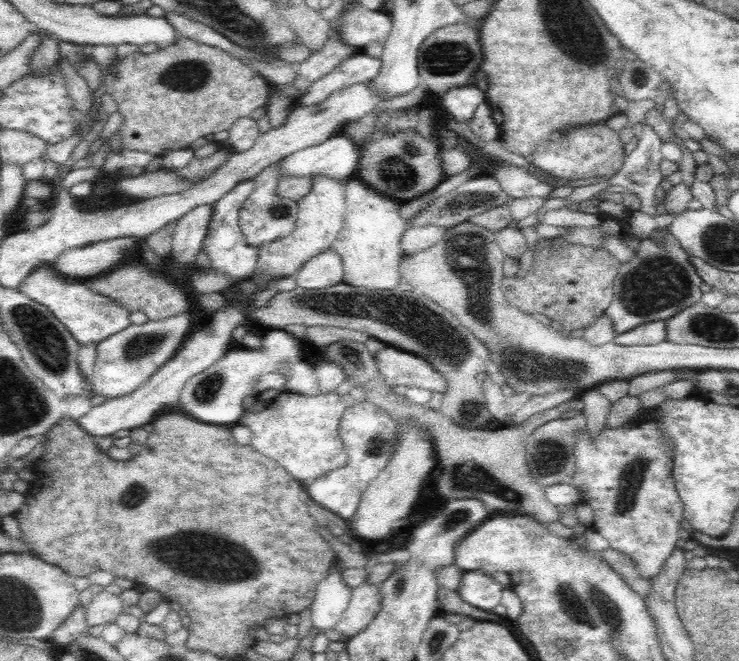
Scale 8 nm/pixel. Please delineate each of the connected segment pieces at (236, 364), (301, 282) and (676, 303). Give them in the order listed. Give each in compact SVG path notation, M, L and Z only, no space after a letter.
M272 330L264 336L264 342L254 350L238 350L232 348L220 357L218 362L206 368L203 372L192 376L180 391L178 408L182 413L208 424L234 424L246 413L243 409L243 399L246 396L258 396L253 389L256 380L265 373L279 373L283 377L288 374L289 388L304 396L318 396L318 376L315 366L308 364L300 354L307 347L305 342L296 340L292 334L284 330Z
M330 248L304 262L304 266L300 266L293 277L298 287L310 290L342 283L343 274L342 257Z
M668 226L661 229L660 236L661 243L656 243L650 237L641 239L634 257L620 265L619 273L613 282L612 302L604 312L604 315L612 321L615 336L624 334L628 330L636 328L639 324L666 320L666 318L670 318L680 311L692 309L702 298L703 293L700 291L700 286L704 284L704 281L702 281L700 274L696 272L695 263L692 263L692 256L682 247L680 241L671 233Z

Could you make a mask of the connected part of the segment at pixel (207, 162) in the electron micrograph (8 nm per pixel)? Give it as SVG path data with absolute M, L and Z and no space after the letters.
M221 144L216 152L204 158L194 157L185 168L178 168L178 170L174 170L174 173L182 181L202 182L215 174L233 153L232 147L228 147L227 144Z

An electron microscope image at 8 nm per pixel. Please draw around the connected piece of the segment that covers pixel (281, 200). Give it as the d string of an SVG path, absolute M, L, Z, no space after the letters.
M279 160L270 164L256 179L255 185L246 198L238 216L238 224L246 237L248 244L255 247L264 246L274 239L281 239L295 229L298 216L298 202L288 197L283 197L276 191L276 186L281 180Z

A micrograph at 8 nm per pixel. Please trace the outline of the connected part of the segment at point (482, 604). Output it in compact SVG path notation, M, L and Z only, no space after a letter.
M483 570L463 571L460 586L457 588L460 598L476 608L492 610L500 604L502 587L494 577L490 577Z

